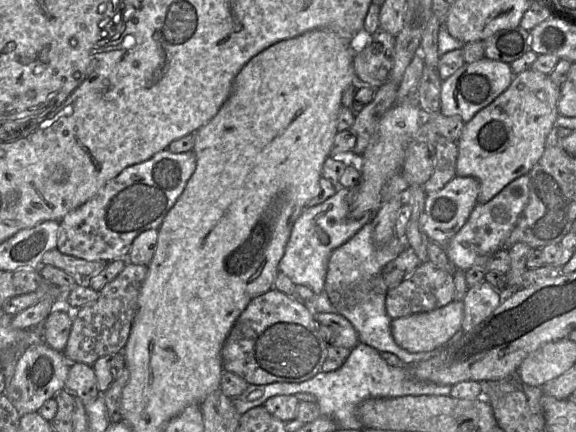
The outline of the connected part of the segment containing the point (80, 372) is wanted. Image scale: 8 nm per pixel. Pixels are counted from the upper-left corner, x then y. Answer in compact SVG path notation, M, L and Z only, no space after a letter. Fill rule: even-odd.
M80 362L71 363L65 387L80 397L85 406L101 394L92 365Z

